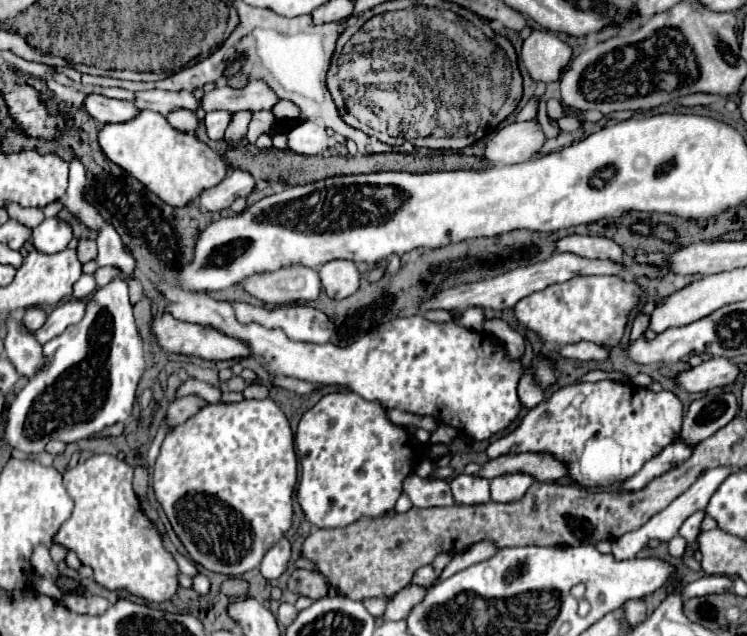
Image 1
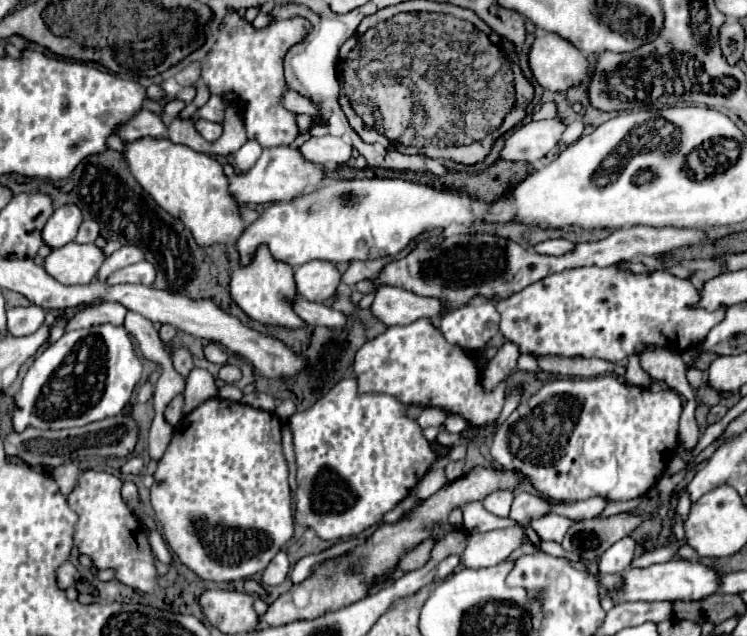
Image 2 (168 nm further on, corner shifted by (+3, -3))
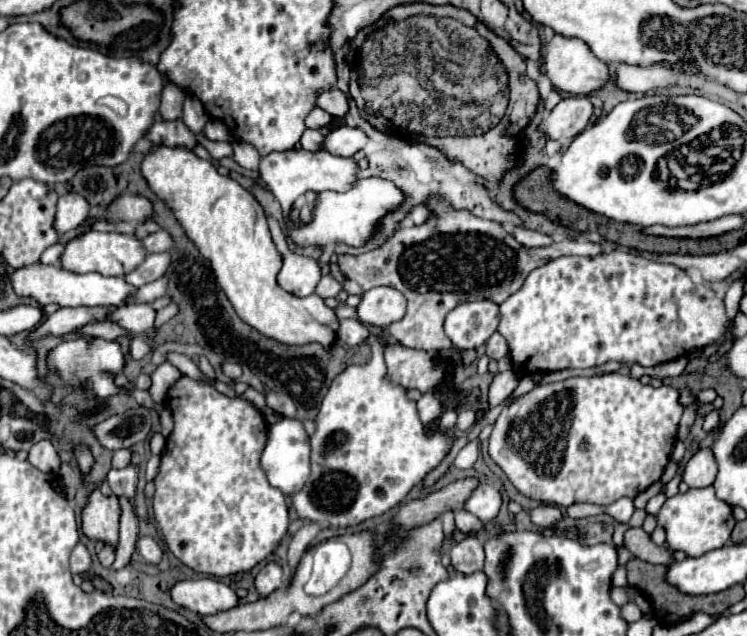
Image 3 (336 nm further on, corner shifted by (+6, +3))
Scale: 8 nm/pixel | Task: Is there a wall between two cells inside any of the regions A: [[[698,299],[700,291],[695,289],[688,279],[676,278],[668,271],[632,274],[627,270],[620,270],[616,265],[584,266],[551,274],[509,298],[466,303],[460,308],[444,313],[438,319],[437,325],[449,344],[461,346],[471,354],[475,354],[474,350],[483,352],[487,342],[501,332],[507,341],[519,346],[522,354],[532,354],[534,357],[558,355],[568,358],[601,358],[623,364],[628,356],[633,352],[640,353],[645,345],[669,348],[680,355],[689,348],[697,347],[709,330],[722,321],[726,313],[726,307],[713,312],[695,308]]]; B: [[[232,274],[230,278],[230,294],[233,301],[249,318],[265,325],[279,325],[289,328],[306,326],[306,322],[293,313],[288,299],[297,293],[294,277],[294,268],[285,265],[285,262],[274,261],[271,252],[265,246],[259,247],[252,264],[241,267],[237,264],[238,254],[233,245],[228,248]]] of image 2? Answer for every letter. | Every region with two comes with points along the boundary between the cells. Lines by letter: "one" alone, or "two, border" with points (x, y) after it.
A: two, border (495, 301), (494, 307), (499, 315), (500, 331)
B: one

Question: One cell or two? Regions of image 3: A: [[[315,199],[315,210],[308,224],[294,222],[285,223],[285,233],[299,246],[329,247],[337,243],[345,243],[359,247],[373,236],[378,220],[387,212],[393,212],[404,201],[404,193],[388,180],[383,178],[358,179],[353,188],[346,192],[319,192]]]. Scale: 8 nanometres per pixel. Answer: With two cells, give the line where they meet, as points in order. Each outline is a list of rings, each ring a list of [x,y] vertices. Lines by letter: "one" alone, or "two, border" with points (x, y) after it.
A: one

